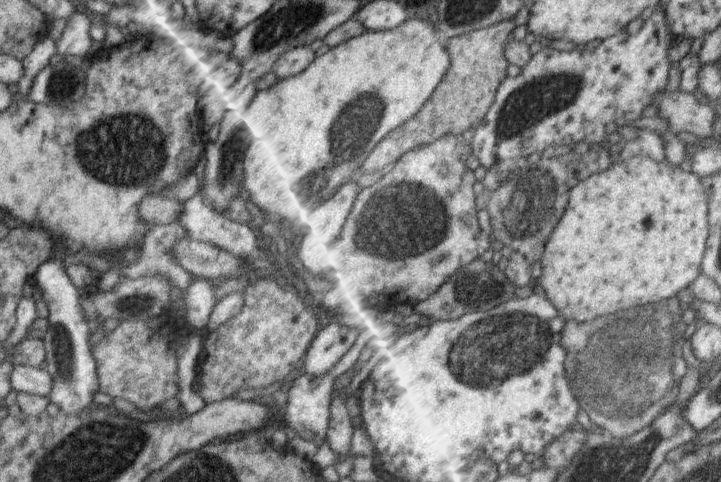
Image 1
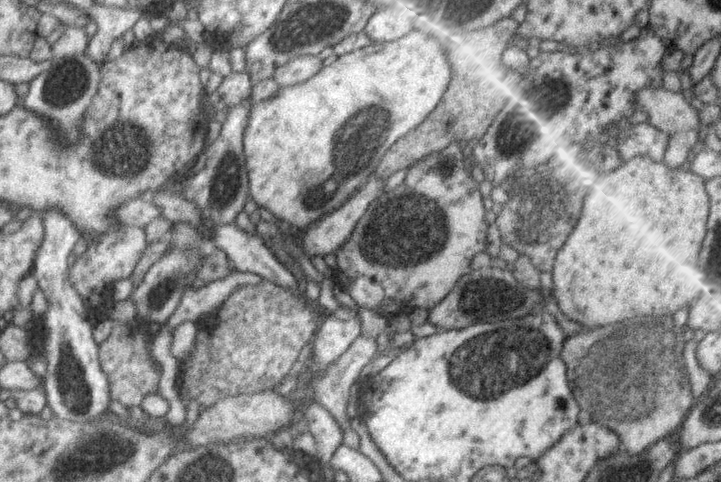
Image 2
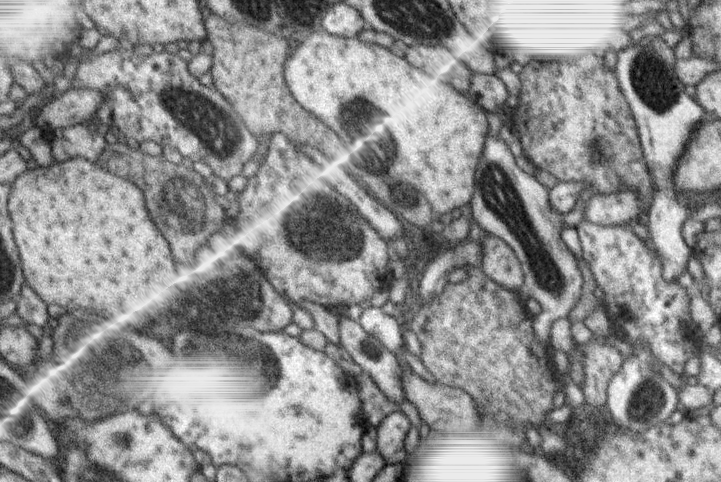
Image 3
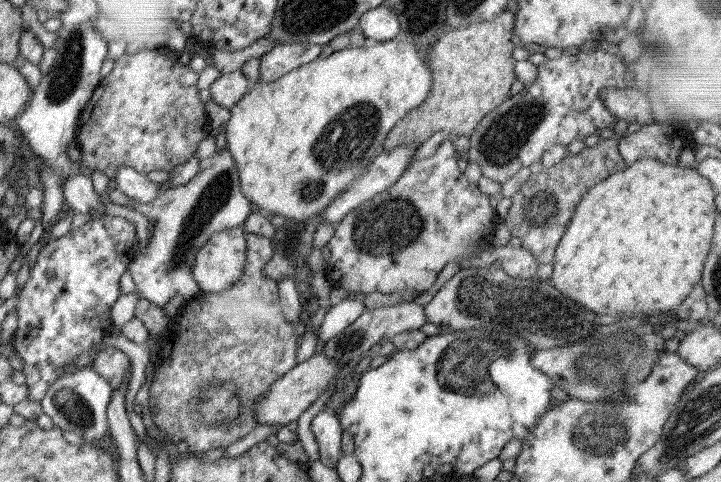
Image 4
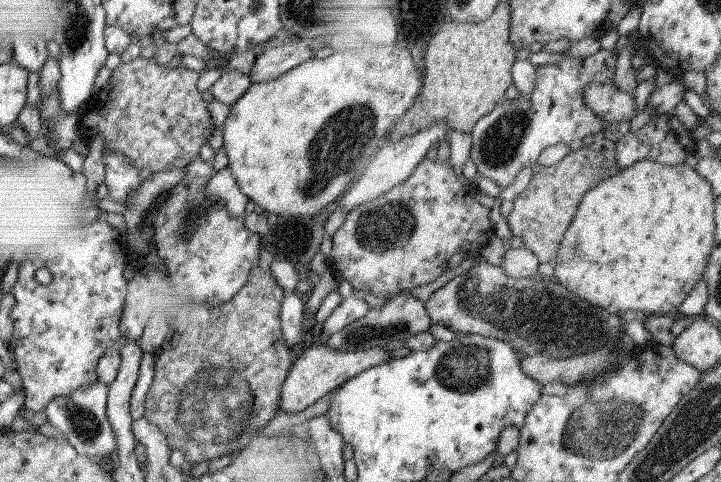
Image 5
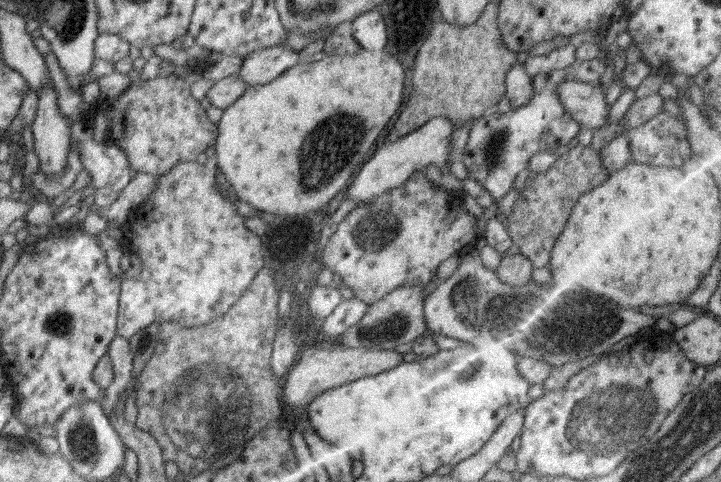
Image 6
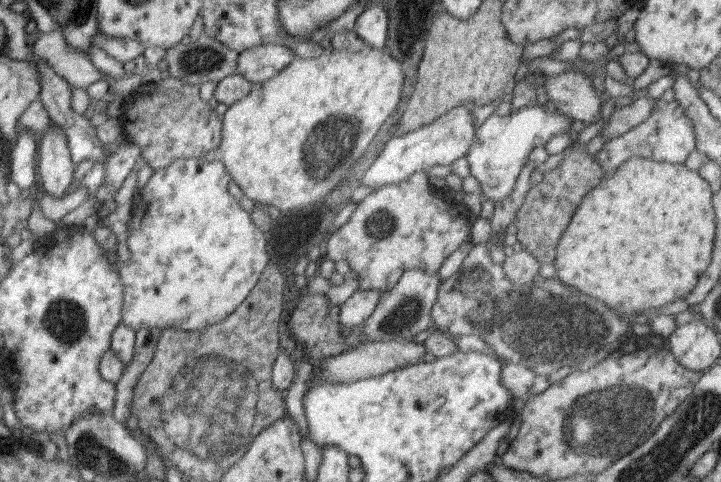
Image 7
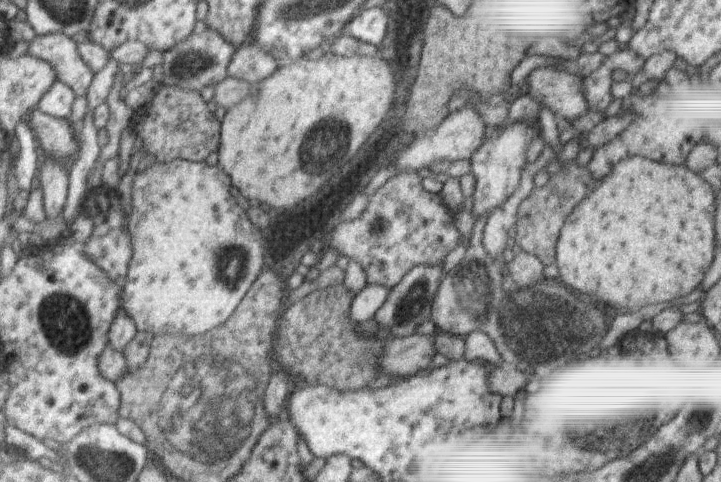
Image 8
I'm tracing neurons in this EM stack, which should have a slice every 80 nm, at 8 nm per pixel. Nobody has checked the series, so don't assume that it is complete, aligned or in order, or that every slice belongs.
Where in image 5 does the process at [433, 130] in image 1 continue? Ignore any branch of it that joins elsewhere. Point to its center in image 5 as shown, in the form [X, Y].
[468, 66]

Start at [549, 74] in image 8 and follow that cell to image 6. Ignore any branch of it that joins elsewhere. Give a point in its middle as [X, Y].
[584, 102]

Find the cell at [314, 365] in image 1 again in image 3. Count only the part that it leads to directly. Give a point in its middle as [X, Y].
[388, 332]

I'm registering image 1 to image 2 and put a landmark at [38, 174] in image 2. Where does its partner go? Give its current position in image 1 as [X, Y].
[37, 176]

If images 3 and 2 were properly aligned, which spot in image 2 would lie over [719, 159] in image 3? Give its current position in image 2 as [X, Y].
[3, 160]

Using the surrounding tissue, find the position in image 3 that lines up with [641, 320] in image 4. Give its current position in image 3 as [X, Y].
[83, 318]

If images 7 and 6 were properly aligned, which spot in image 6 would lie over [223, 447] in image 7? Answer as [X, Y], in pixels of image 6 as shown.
[217, 451]

